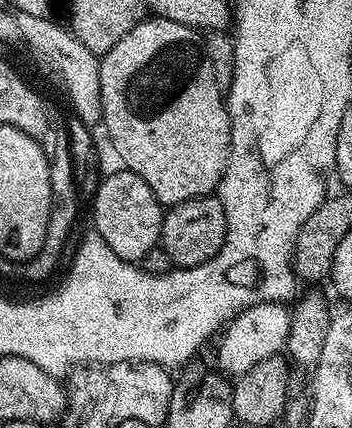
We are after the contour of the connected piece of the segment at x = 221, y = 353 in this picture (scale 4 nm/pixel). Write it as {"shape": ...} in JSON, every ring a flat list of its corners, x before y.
{"shape":[[258,303,245,308,227,320,222,330,218,332,214,340,214,343,216,342,214,366,227,377,243,375,249,369,253,369,253,365,280,354,286,348,290,324,291,312,282,303]]}

